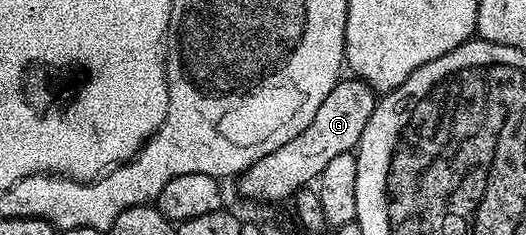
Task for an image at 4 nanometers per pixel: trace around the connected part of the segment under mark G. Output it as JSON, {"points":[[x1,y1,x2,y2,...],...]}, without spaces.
{"points":[[340,78,339,83,333,85,329,97,321,101,321,109,317,109,313,121,309,121,293,141,285,141,281,149,265,153,261,161,238,176,240,193,247,199,279,203,282,199,290,200,301,188,314,184,333,157,341,157,341,153,354,152,358,148,361,133,365,133,365,125,369,125,369,117,373,117,376,102,376,91,364,79]]}

